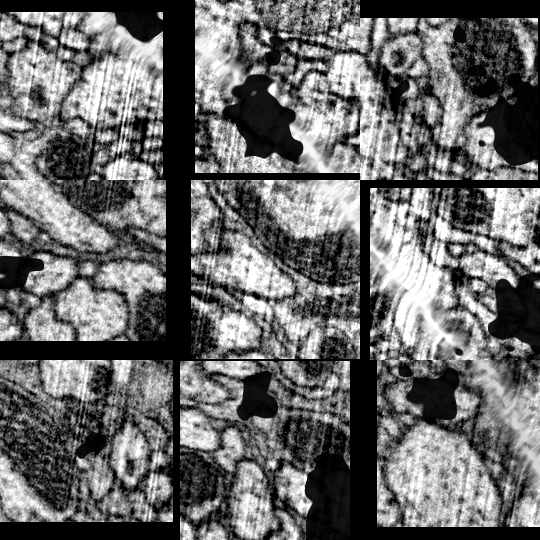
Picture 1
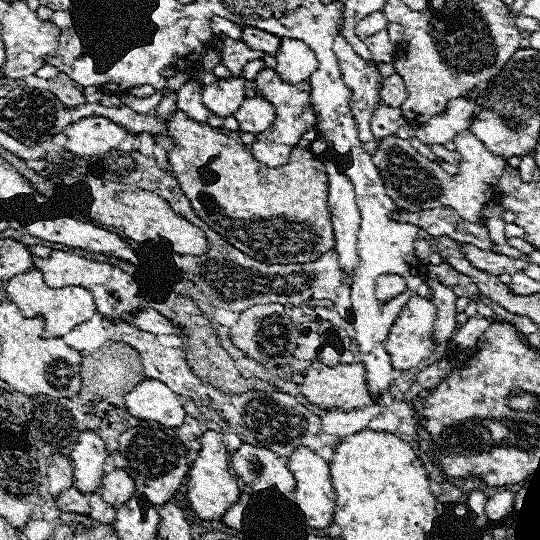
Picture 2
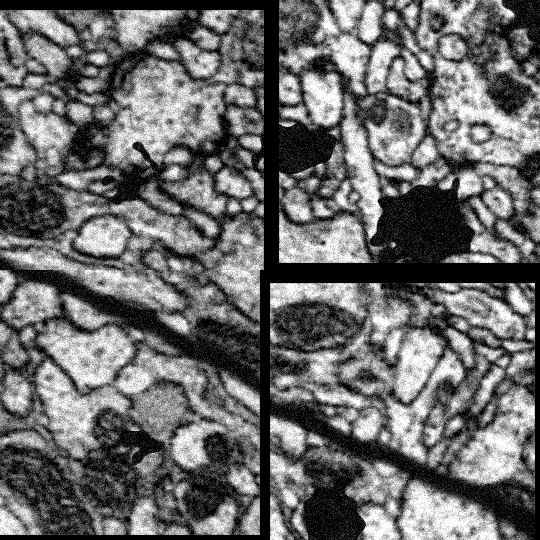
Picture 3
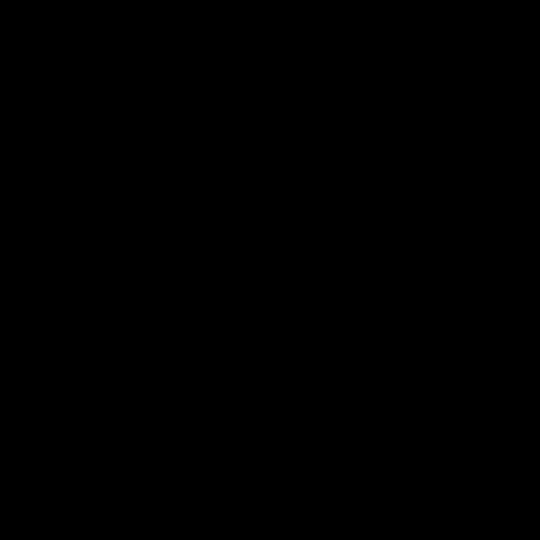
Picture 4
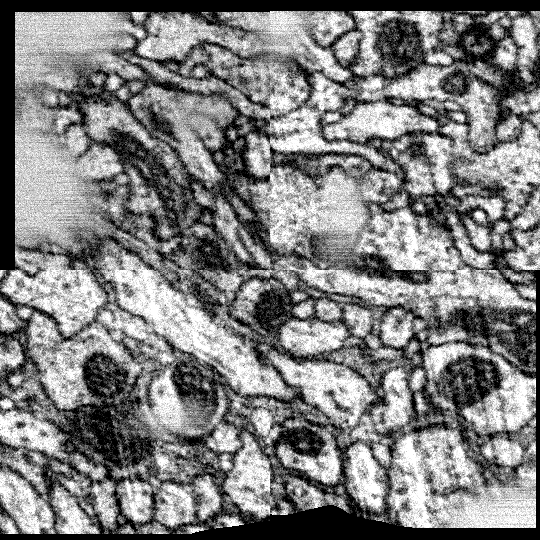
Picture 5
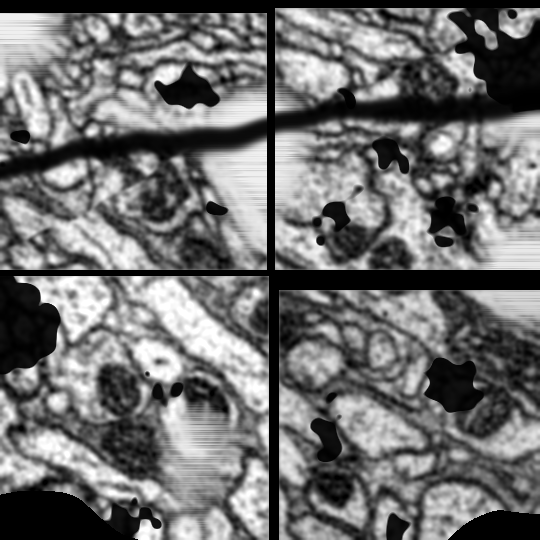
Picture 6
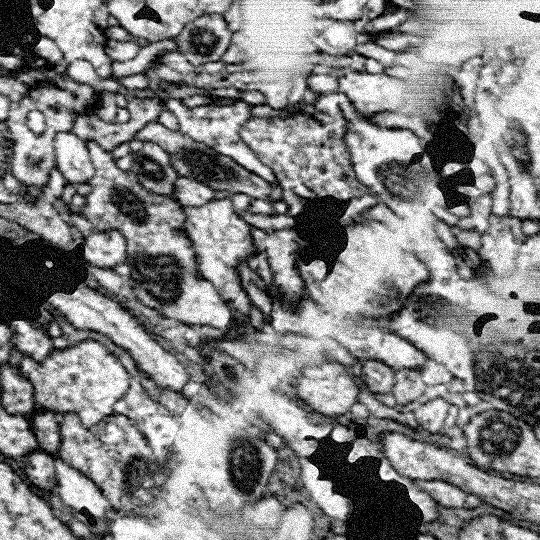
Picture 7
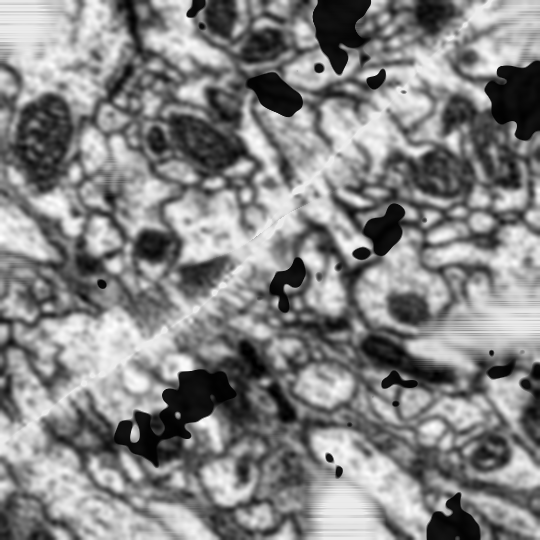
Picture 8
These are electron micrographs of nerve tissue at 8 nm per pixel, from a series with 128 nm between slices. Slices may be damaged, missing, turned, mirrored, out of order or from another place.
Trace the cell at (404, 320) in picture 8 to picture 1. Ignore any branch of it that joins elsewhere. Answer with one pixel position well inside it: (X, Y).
(337, 234)

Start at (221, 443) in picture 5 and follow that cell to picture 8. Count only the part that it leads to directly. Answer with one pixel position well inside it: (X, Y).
(260, 517)

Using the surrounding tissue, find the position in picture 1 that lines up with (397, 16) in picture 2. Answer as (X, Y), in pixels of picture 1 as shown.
(426, 47)

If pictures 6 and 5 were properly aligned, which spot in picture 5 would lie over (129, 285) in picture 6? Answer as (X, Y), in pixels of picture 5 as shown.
(122, 287)

